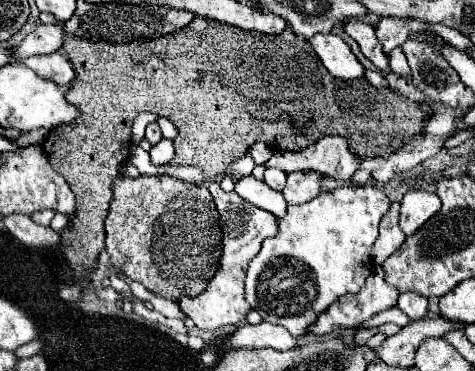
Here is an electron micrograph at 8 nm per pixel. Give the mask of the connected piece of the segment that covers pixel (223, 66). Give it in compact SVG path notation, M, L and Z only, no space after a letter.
M197 16L185 28L163 38L135 40L129 44L105 44L103 40L81 40L81 36L65 34L63 46L75 68L75 80L65 94L67 100L77 106L79 118L73 120L73 124L61 124L51 130L43 142L43 150L47 152L53 168L65 178L77 200L75 216L69 220L69 226L61 230L61 252L77 282L89 278L95 260L103 250L103 222L113 198L113 180L117 178L123 162L129 158L131 124L141 112L155 112L169 118L177 126L179 136L175 138L175 156L169 162L171 166L199 166L209 178L215 178L219 170L227 168L235 158L245 156L255 142L263 142L273 150L301 152L325 134L331 134L349 140L349 150L355 156L377 158L411 142L411 136L421 132L423 120L429 116L429 112L421 110L417 102L391 88L375 88L365 78L333 78L331 72L325 72L321 60L317 60L311 44L303 36L297 36L289 26L285 32L273 36L245 32L227 24L217 24L217 20Z

